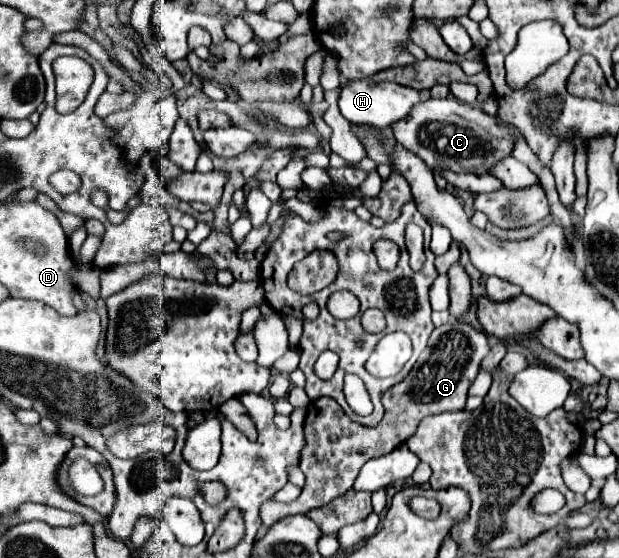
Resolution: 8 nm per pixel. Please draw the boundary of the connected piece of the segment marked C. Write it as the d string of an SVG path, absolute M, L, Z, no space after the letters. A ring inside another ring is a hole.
M425 99L411 109L405 121L397 121L391 129L397 143L419 155L431 169L443 167L457 173L487 173L489 167L507 157L513 147L513 135L507 129L499 129L491 115L457 99Z

